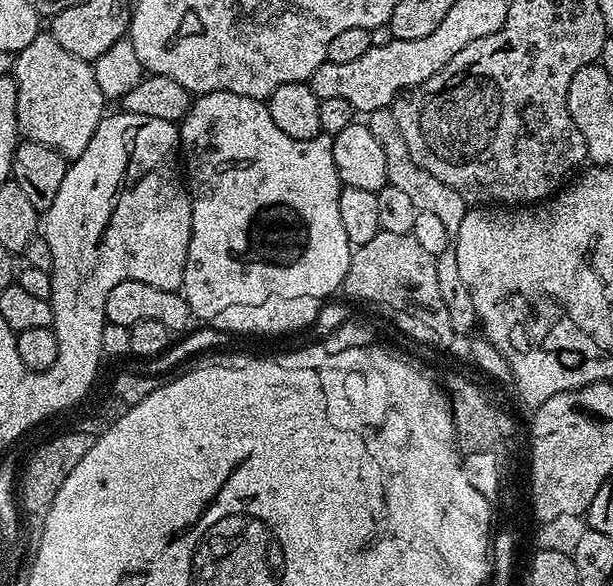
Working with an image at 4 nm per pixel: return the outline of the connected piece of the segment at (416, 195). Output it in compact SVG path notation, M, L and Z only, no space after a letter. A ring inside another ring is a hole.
M394 107L378 108L366 113L365 123L385 153L387 182L398 186L411 199L413 206L417 206L419 212L434 214L444 224L445 230L455 233L461 226L461 218L465 218L469 205L461 198L461 194L457 194L457 190L445 186L445 182L433 178L433 174L429 174L425 166L417 166L417 162L413 162L413 154L409 154L409 146L405 146L405 134L401 134L401 125L397 123Z

